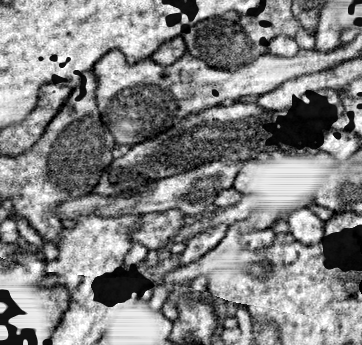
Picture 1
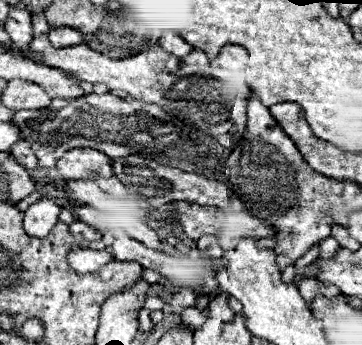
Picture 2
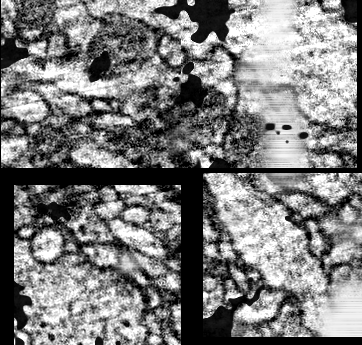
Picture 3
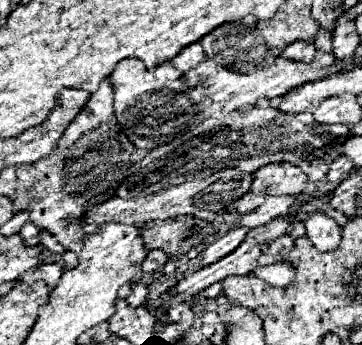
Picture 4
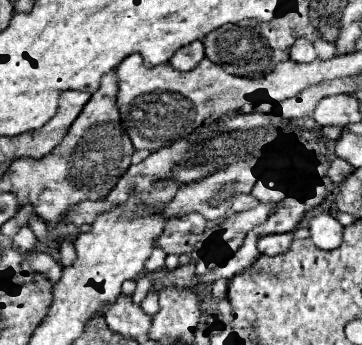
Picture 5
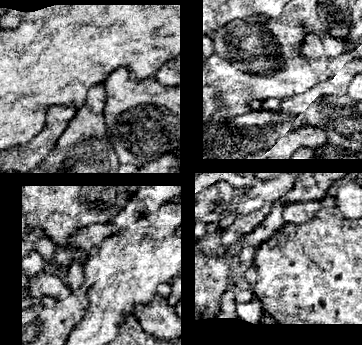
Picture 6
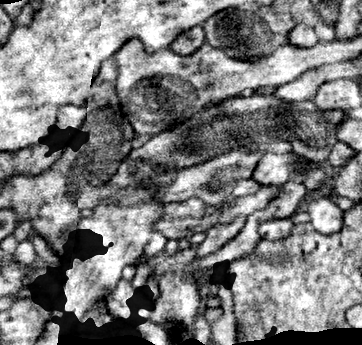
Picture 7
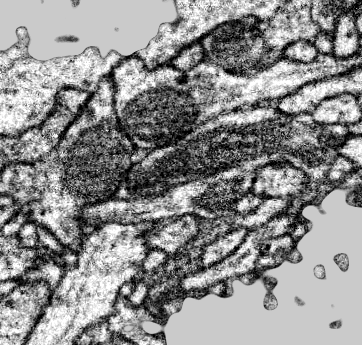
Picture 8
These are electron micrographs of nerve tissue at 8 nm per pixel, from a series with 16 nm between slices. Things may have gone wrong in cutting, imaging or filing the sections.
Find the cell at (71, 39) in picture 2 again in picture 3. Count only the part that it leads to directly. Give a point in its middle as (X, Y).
(57, 48)

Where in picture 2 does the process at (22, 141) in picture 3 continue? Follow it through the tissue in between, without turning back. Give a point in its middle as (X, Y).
(1, 137)

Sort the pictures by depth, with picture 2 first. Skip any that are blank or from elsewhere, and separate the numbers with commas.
2, 4, 8, 1, 7, 5, 6, 3

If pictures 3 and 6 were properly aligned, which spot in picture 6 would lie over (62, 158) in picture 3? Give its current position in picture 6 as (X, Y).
(333, 139)

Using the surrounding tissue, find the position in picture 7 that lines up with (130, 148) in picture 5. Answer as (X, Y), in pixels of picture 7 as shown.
(131, 133)

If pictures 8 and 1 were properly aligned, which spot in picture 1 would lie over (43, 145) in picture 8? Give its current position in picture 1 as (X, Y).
(24, 140)

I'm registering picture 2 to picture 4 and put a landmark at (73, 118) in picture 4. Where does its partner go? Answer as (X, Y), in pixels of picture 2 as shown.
(286, 132)

